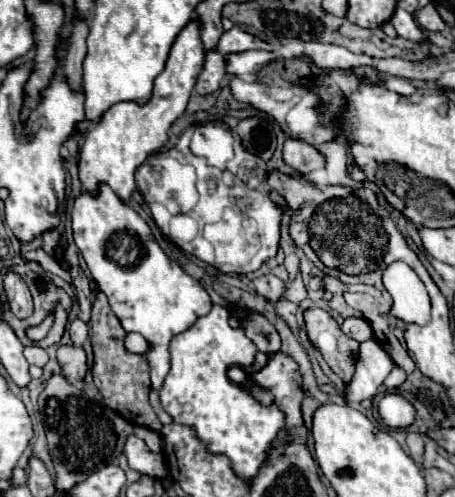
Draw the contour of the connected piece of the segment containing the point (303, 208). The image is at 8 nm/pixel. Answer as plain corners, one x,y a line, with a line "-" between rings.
272,171
268,175
268,185
286,201
286,205
292,211
296,211
290,217
290,235
296,245
298,245
298,235
308,235
308,221
312,217
312,211
316,209
316,203
324,203
336,199
336,195
344,195
344,187
336,185
318,191
312,185
304,185
300,179
292,179
278,171

